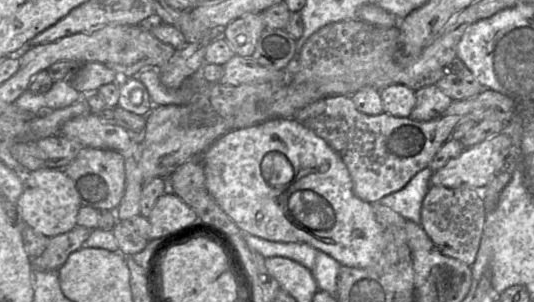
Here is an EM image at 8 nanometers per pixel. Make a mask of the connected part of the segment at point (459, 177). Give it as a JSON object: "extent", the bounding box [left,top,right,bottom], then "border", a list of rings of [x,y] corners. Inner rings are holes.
{"extent":[430,132,512,190],"border":[[[501,132],[465,150],[449,160],[442,168],[433,172],[430,185],[447,188],[469,187],[483,190],[501,169],[510,154],[512,141],[508,134]]]}

